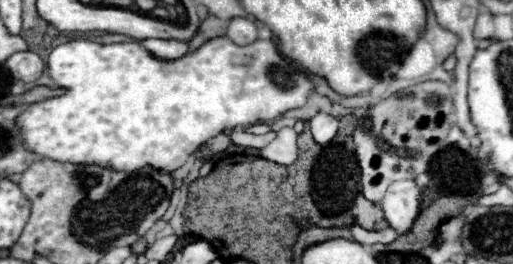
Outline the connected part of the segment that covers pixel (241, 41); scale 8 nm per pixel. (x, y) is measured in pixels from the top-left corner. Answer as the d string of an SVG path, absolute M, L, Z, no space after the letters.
M232 19L230 21L230 27L228 27L228 39L232 43L238 43L238 45L246 45L246 43L254 43L258 39L258 27L254 21L250 19Z

